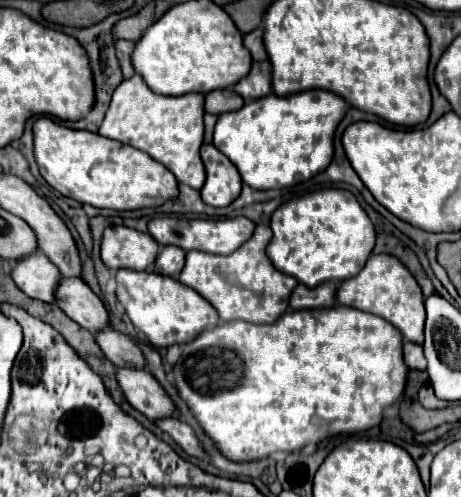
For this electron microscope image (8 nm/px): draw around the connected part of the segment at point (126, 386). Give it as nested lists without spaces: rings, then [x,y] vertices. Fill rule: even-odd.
[[[116,368],[116,380],[124,398],[146,418],[164,418],[174,414],[174,404],[158,380],[138,368]]]

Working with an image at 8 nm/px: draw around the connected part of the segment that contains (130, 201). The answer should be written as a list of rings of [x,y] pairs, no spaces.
[[[38,118],[32,132],[34,158],[42,178],[66,198],[96,208],[138,210],[160,206],[176,196],[178,182],[170,170],[128,144],[86,130],[70,130],[50,118]]]

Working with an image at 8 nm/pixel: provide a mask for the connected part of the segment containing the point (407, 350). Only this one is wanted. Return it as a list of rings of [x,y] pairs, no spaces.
[[[404,342],[404,362],[406,362],[408,368],[426,370],[422,346],[420,344],[414,344],[414,342]]]

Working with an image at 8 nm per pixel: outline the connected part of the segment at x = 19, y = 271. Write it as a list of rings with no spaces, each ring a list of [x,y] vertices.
[[[32,252],[12,264],[10,272],[14,284],[28,294],[30,298],[50,302],[52,300],[52,286],[56,286],[56,278],[60,278],[60,270],[42,254]]]

